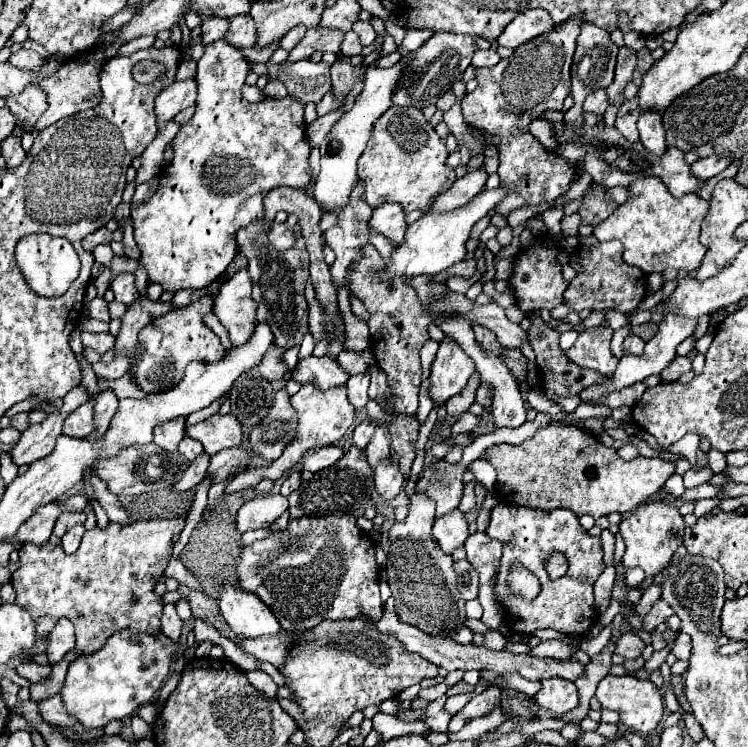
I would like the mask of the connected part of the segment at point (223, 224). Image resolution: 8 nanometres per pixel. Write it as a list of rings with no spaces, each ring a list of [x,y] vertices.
[[[225,41],[205,47],[203,57],[197,63],[197,111],[179,127],[173,139],[173,161],[161,171],[163,179],[159,189],[147,203],[131,203],[131,223],[135,241],[141,249],[141,261],[147,267],[149,281],[159,283],[165,291],[201,289],[221,277],[227,265],[237,253],[235,231],[249,225],[263,215],[263,197],[277,185],[305,189],[311,181],[309,155],[311,145],[303,129],[303,103],[285,99],[263,99],[261,103],[249,103],[241,95],[249,63],[239,49]]]

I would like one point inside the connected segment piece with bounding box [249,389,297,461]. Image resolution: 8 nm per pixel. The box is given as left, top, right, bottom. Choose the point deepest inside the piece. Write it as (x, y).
(275, 431)

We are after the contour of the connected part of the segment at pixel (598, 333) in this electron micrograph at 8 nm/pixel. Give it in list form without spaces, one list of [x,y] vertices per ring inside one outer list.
[[[595,327],[579,333],[575,345],[565,351],[567,359],[571,363],[577,363],[579,367],[593,369],[601,375],[613,375],[617,369],[619,359],[613,357],[609,349],[609,341],[613,337],[613,331],[609,327]]]

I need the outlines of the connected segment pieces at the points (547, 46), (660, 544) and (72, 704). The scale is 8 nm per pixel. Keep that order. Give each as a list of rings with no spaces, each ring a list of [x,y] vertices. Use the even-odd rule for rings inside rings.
[[[581,15],[579,17],[571,17],[565,23],[559,23],[553,27],[553,31],[539,35],[537,39],[531,39],[529,43],[523,43],[521,47],[517,47],[513,51],[511,57],[501,59],[497,65],[487,67],[487,69],[477,69],[477,89],[473,93],[465,93],[463,101],[461,101],[461,109],[463,109],[463,117],[467,121],[467,125],[471,127],[479,127],[485,129],[489,133],[493,133],[501,143],[499,143],[499,177],[501,183],[505,183],[507,187],[511,187],[511,193],[495,207],[495,211],[501,217],[509,217],[511,211],[519,209],[519,207],[527,207],[527,205],[541,205],[541,203],[553,203],[555,199],[563,197],[569,191],[569,185],[575,177],[575,171],[571,169],[571,165],[557,153],[543,149],[543,145],[531,135],[527,133],[529,123],[539,117],[543,111],[547,109],[561,109],[563,107],[563,99],[569,95],[571,91],[571,63],[573,63],[573,53],[575,53],[575,45],[577,45],[577,35],[581,33]],[[527,175],[527,183],[521,183],[521,177]]]
[[[651,501],[647,505],[639,505],[631,515],[627,515],[623,519],[623,523],[619,525],[619,531],[627,545],[627,551],[623,555],[623,565],[627,569],[641,567],[647,577],[655,577],[669,565],[673,553],[683,543],[681,535],[685,531],[685,523],[683,523],[681,513],[677,511],[677,507],[673,507],[665,501]]]
[[[117,631],[107,645],[91,655],[83,655],[71,663],[61,699],[69,715],[73,715],[85,729],[105,727],[113,719],[127,719],[141,705],[149,703],[153,695],[167,681],[175,657],[175,643],[163,635],[137,635],[135,631]]]

